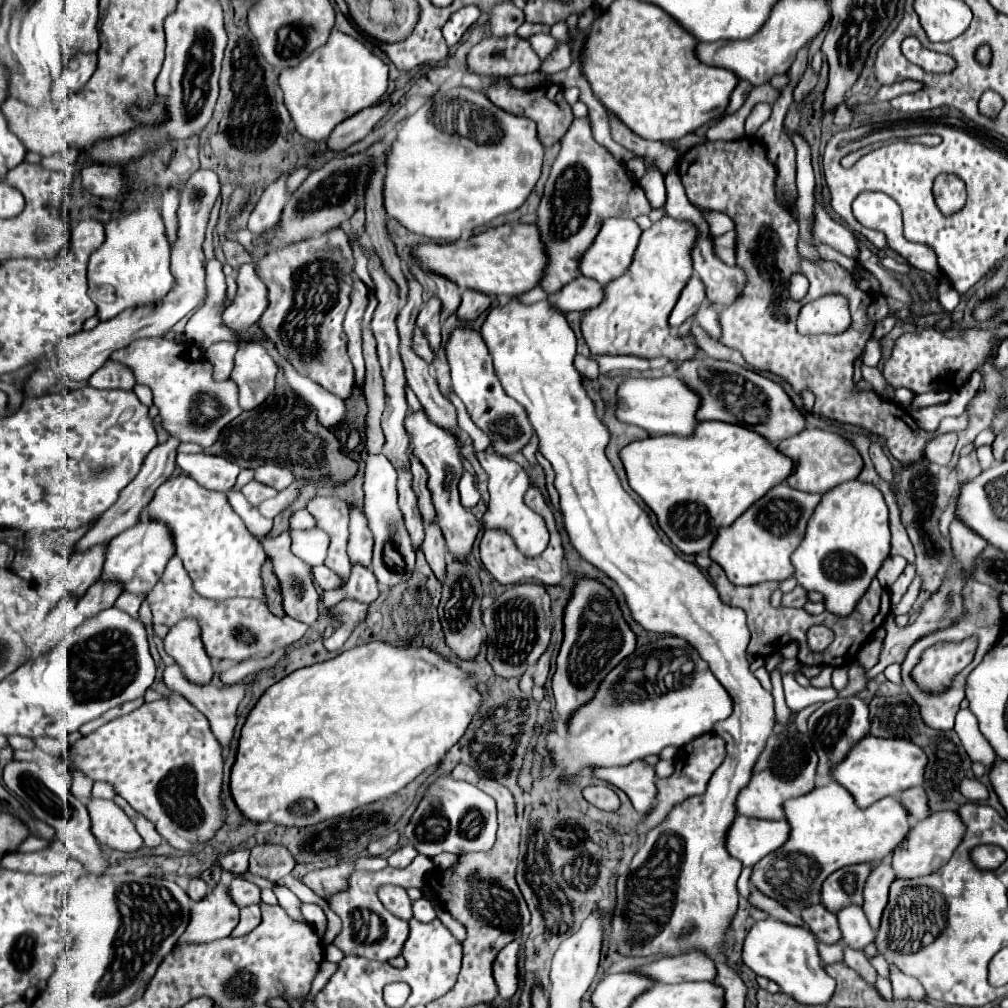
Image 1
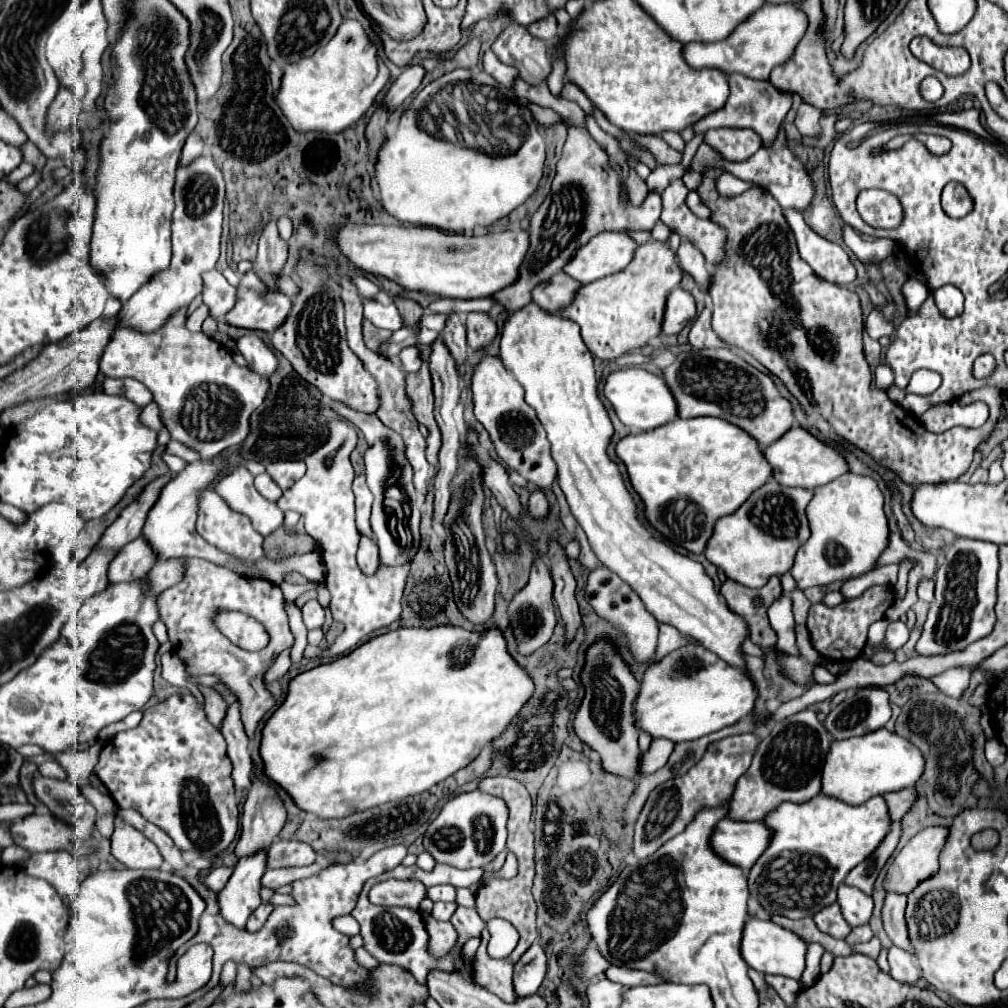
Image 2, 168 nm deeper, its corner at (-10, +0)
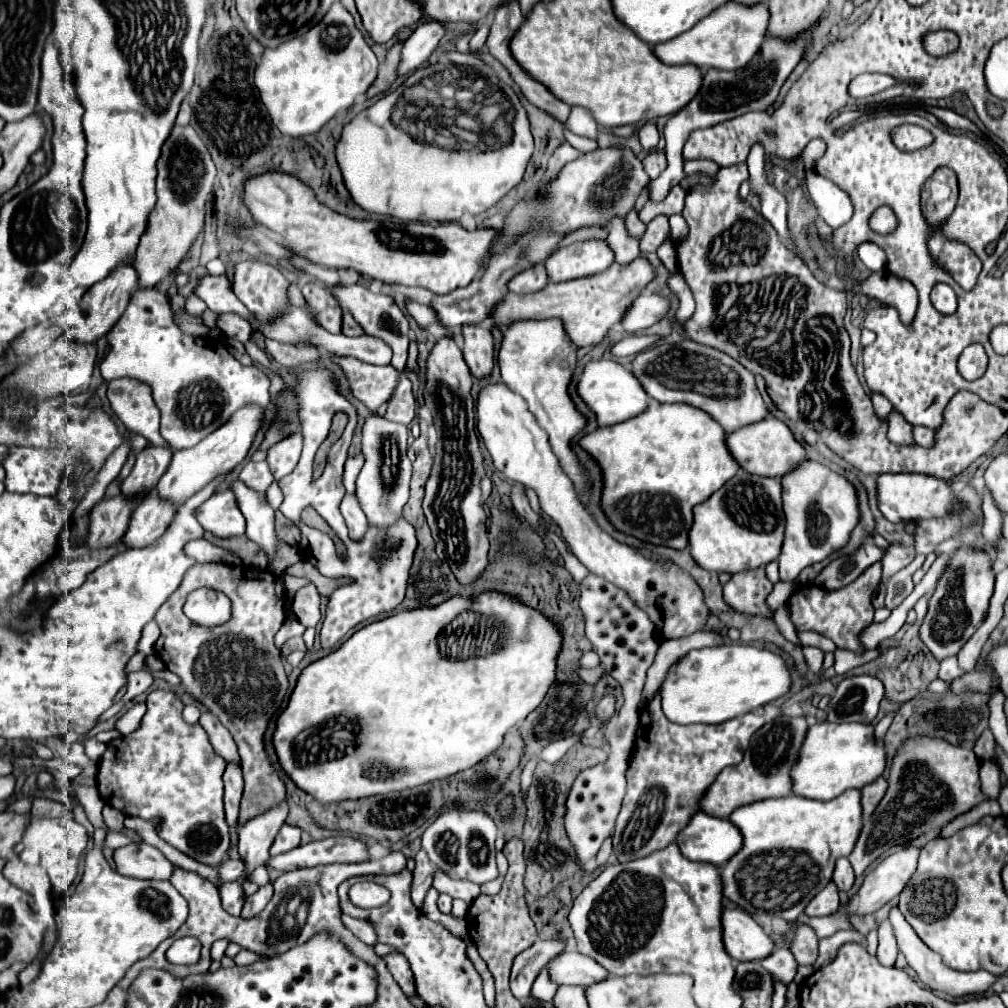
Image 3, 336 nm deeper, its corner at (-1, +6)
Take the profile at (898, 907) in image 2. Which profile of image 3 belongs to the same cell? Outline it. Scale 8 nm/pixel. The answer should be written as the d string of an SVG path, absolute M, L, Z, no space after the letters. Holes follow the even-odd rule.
M899 908L891 910L889 920L891 920L893 928L895 928L895 938L897 938L899 950L905 954L909 966L917 972L919 980L921 980L929 990L937 990L937 992L943 992L943 994L949 994L949 996L959 998L959 996L969 996L969 994L977 994L977 992L983 994L983 992L991 990L991 986L995 984L997 978L995 978L991 972L987 972L987 970L979 970L979 972L959 972L959 970L947 968L947 966L943 964L943 960L941 960L933 950L929 950L929 948L921 942L921 938L919 938L919 936L915 934L915 930L907 924L907 920L905 920L903 914L899 912Z

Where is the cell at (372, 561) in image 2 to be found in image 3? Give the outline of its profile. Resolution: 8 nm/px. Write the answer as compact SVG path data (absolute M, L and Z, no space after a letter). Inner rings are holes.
M345 494L343 502L341 502L341 514L347 522L349 536L355 538L355 540L361 540L363 534L367 532L369 524L367 524L365 514L361 512L361 506L359 506L359 500L357 500L355 494Z

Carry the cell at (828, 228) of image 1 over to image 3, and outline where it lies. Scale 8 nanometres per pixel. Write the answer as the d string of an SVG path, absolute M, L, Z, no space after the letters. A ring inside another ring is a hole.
M691 160L691 162L685 162L683 170L685 170L685 176L691 176L691 174L715 176L715 172L719 170L719 166L715 162L709 162L709 160Z

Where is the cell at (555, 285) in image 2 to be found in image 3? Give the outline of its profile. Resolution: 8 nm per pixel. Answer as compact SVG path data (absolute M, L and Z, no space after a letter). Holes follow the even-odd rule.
M533 264L531 268L519 272L511 282L507 282L507 288L515 294L531 294L537 290L543 290L547 286L547 272L543 264Z

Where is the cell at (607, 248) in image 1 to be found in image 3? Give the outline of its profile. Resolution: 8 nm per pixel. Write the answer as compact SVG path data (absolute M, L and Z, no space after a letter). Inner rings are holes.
M605 240L575 242L545 260L549 282L567 282L605 272L615 262L613 250Z

